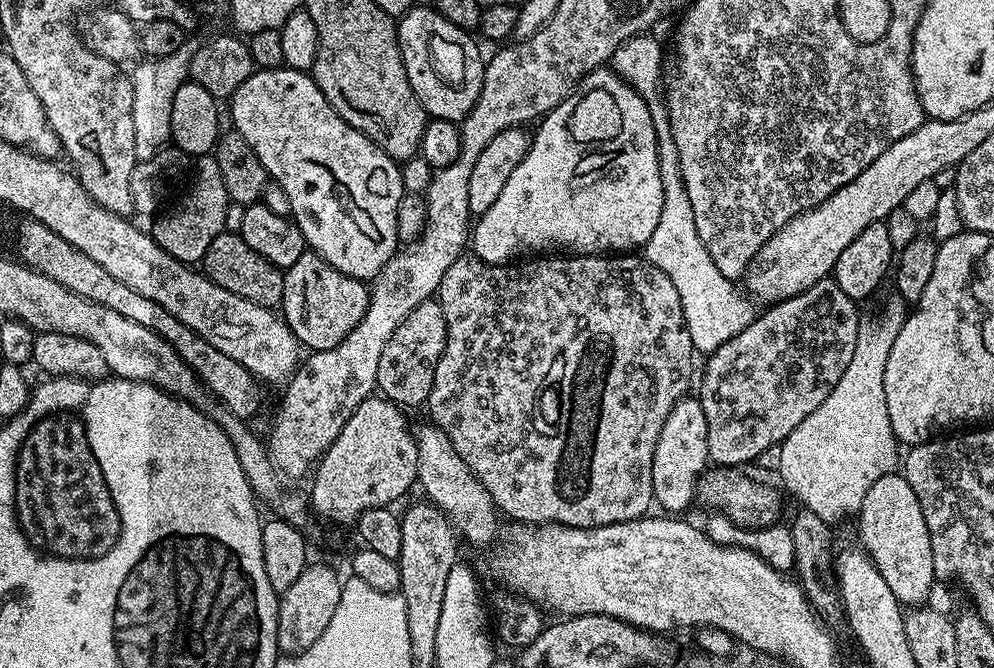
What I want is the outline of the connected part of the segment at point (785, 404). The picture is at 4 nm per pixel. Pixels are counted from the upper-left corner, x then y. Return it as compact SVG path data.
M829 278L819 280L814 286L810 286L810 290L806 290L802 294L798 294L789 300L781 300L773 303L771 306L759 313L755 320L750 322L750 326L746 326L746 330L742 330L742 334L734 334L734 338L730 338L730 342L726 342L722 346L718 346L718 350L714 350L708 357L708 365L704 368L704 377L699 377L698 388L700 384L700 392L698 391L698 399L702 406L702 414L706 414L706 434L708 435L708 458L713 465L723 466L725 468L735 468L737 466L748 466L751 460L759 458L763 452L768 452L781 445L785 438L794 430L792 424L792 408L813 408L816 410L818 406L822 406L826 396L834 390L838 384L838 380L846 371L846 366L850 364L850 360L854 355L855 342L858 339L858 330L862 313L859 312L857 301L850 299L846 294L842 294L842 290L836 285L835 279Z

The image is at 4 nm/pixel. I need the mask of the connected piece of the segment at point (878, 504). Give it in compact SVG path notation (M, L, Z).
M891 474L884 476L874 482L874 486L866 493L861 508L858 511L860 518L860 540L868 557L874 562L878 574L882 574L886 586L890 586L890 591L894 593L894 598L898 598L901 606L920 606L932 592L932 584L937 583L936 571L934 570L934 554L930 550L930 530L926 530L926 518L922 518L922 506L918 506L918 498L914 490L910 487L910 482L906 482L903 474Z

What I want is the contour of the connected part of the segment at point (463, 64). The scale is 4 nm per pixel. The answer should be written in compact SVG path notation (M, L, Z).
M414 6L396 25L398 46L406 66L406 78L418 94L418 102L437 120L463 121L470 114L484 81L485 57L475 44L473 33L463 32L454 22L446 22L435 7Z

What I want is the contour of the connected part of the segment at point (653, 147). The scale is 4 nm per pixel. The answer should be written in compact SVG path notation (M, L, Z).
M611 67L596 68L588 76L580 79L580 83L572 89L572 93L561 104L554 106L554 110L550 110L543 116L538 127L540 129L532 136L532 145L526 158L522 158L522 162L518 162L518 167L514 169L514 174L510 174L506 186L502 186L502 191L498 194L494 206L490 206L490 210L486 210L486 214L479 217L471 229L470 248L476 257L486 261L487 264L507 264L525 254L594 256L597 254L624 254L629 250L643 249L650 234L654 234L654 229L658 227L658 217L662 215L662 198L664 197L662 190L664 173L660 170L658 127L654 118L651 117L647 102Z

